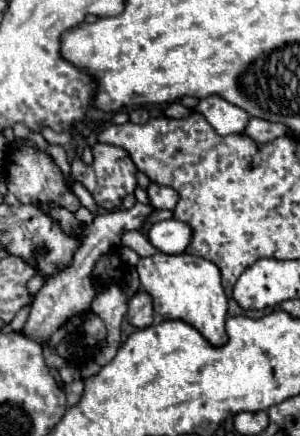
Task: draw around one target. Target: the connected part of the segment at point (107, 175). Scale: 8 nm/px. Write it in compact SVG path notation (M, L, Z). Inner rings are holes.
M95 144L93 146L93 162L85 164L81 160L81 156L75 156L71 162L71 178L79 184L83 184L91 196L95 198L99 208L105 210L117 210L121 206L121 200L127 194L133 194L135 186L137 186L137 178L135 178L135 164L131 162L129 154L125 154L125 150L113 146L113 144Z

